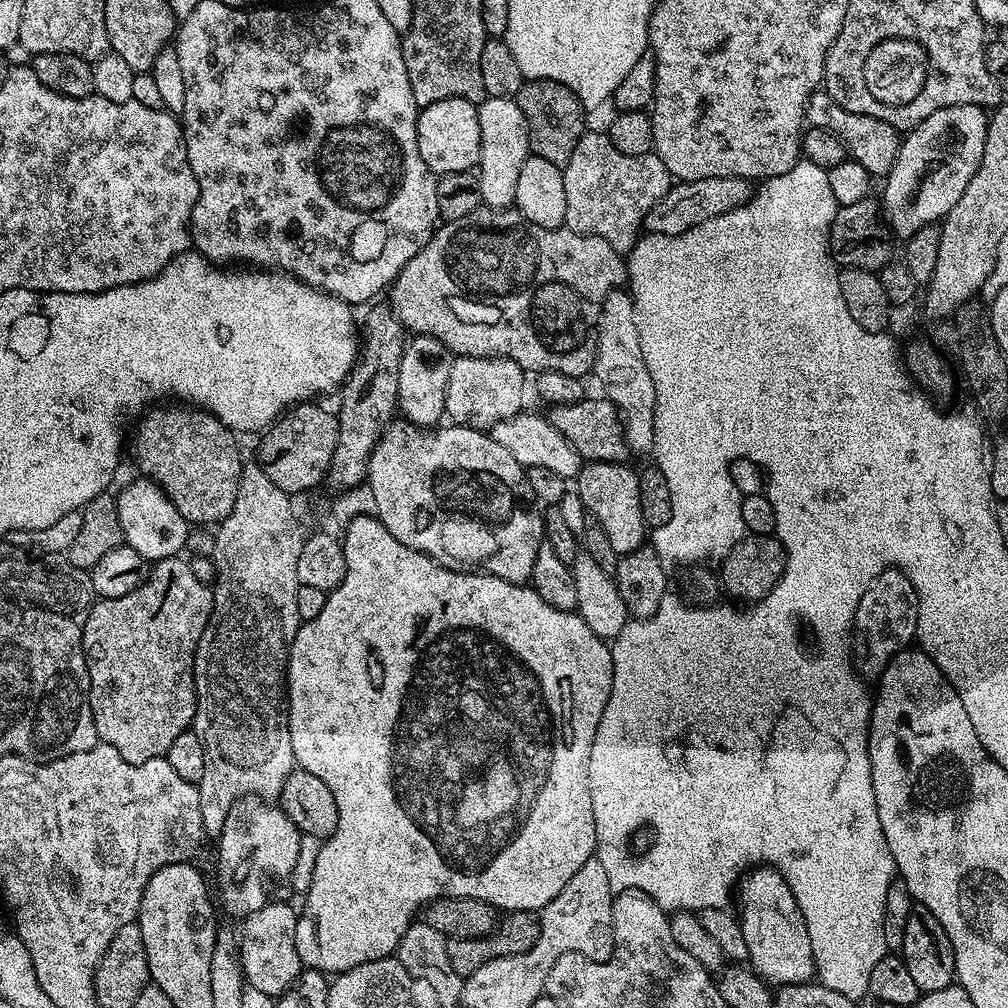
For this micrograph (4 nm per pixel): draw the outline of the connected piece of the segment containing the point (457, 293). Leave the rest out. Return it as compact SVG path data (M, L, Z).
M482 206L466 214L466 218L450 220L437 227L430 242L426 242L426 246L422 246L422 250L418 250L418 254L414 254L414 258L410 258L406 266L402 266L402 270L392 281L390 307L409 333L438 338L438 342L442 342L449 352L456 356L505 356L518 362L518 366L528 374L561 372L584 378L587 377L587 372L589 375L596 367L596 323L604 300L612 292L623 289L627 279L628 266L625 257L616 252L614 246L610 246L610 242L597 236L571 232L566 226L563 228L534 226L534 222L527 220L521 212Z

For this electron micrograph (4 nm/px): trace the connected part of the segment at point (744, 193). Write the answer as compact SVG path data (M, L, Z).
M740 176L726 178L698 178L687 182L673 183L672 187L652 208L644 219L643 227L655 234L677 236L710 218L718 218L718 214L726 214L731 208L737 208L752 199L753 185Z

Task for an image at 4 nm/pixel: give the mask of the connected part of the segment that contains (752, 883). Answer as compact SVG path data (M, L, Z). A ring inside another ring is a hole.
M756 866L751 869L743 877L742 883L738 888L738 900L740 896L740 912L738 911L738 919L740 922L740 929L742 934L746 938L746 950L748 951L747 963L750 965L753 972L760 977L761 980L767 982L772 986L779 986L781 984L807 984L816 975L816 963L814 962L814 950L812 949L812 943L810 942L810 934L806 930L806 922L804 921L804 915L802 910L798 906L798 902L794 898L794 894L790 890L787 880L785 880L782 873L776 871L771 866Z

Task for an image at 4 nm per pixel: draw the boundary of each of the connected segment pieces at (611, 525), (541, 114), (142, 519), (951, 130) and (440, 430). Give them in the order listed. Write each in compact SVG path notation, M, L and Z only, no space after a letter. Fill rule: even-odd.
M588 462L575 477L574 491L580 496L591 519L599 524L610 541L610 546L617 557L630 554L634 550L645 547L646 525L642 518L642 498L638 498L638 482L640 477L637 469L627 468L627 463L606 464Z
M528 80L514 99L526 118L531 155L561 166L568 164L570 154L574 154L574 146L578 146L586 131L586 110L580 99L569 88L553 80Z
M139 479L126 485L116 496L118 522L122 522L124 544L138 550L138 554L142 554L142 558L149 562L183 553L189 529L182 514L178 514L159 486L147 479Z
M978 104L946 106L934 110L930 118L926 118L901 139L894 166L882 180L884 184L882 215L893 237L907 238L928 224L936 224L938 218L943 217L948 209L954 206L954 202L958 202L958 198L962 198L962 190L970 186L970 178L974 178L982 162L982 150L986 146L989 119L989 113Z
M407 422L399 423L388 424L381 434L380 440L374 446L368 462L366 483L374 492L374 502L377 506L376 519L383 522L386 530L390 530L390 534L394 534L394 538L398 538L398 542L402 542L402 546L410 546L410 550L418 550L422 554L426 554L444 568L455 572L482 572L485 576L497 576L506 582L528 584L534 570L534 558L538 558L538 550L541 544L545 543L546 537L544 517L538 507L536 495L530 490L530 482L524 465L518 462L518 458L514 458L514 454L510 454L510 450L498 446L498 442L494 442L487 431L463 426L447 426L448 428L440 426L435 430L425 430Z

